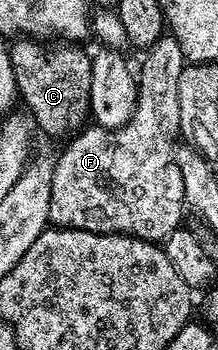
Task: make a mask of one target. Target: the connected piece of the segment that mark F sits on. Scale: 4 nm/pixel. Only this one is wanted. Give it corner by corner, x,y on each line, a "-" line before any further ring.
162,34
156,41
153,42
151,48
147,49
143,53
144,61
140,64
140,72
138,68
138,83
136,86
136,109
134,110
134,114
130,118
130,122
126,122
126,126
122,126
121,128
102,128
99,126
91,126
92,128
85,127
83,130
77,131
75,135
71,137
72,140
68,145
65,146
61,152
58,152
56,156
56,166
54,168
54,178
50,184
50,214
48,215
49,221
57,228
73,228
74,230
86,230
87,232
117,232
118,234
122,234
123,236
137,236
139,240
150,240
153,242
162,242
166,237
172,233
172,231
178,227
181,227
182,221
180,220
184,216
184,212
186,213
186,205
184,201
184,192
183,192
183,182
182,182
182,174
178,170
178,166
176,165
176,148
174,145
177,143
175,140
178,140
180,136
180,115
178,114
178,78
182,78
182,70
185,66
185,58
184,51
182,50
182,46
178,46
178,42
171,36
171,34

